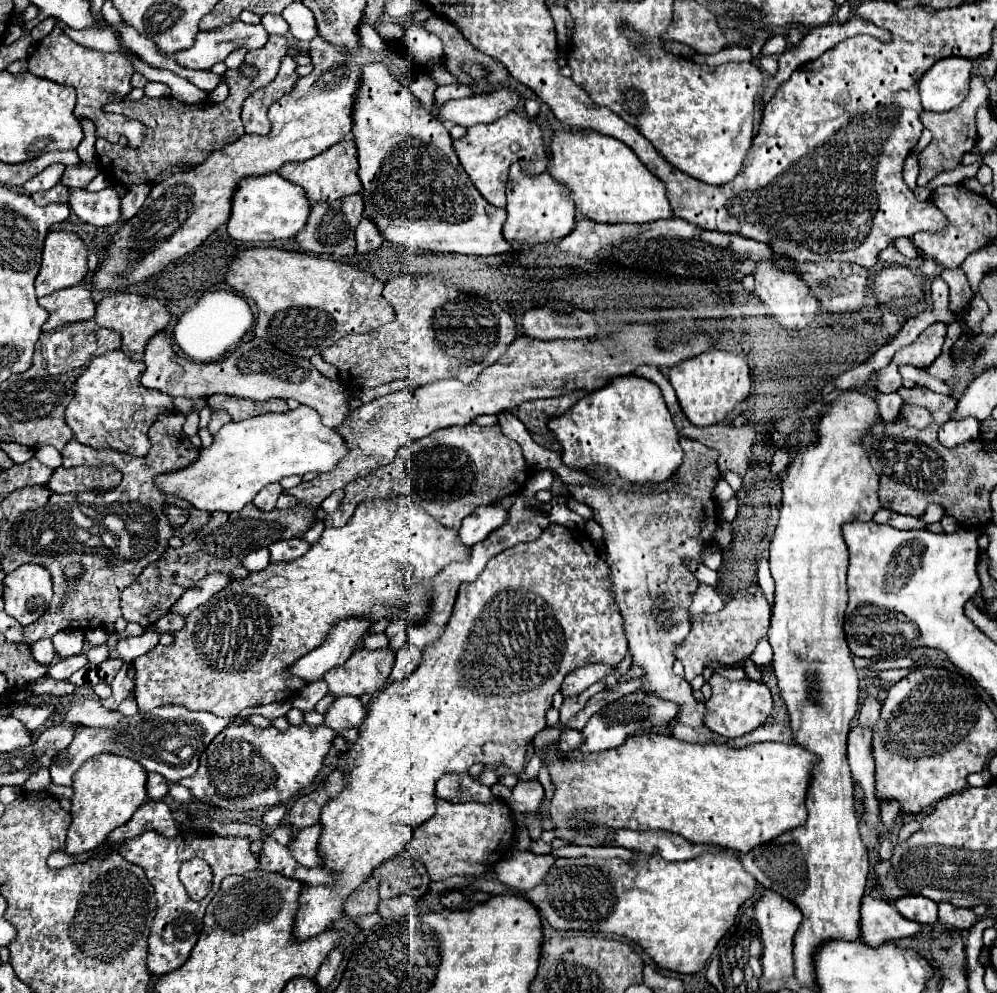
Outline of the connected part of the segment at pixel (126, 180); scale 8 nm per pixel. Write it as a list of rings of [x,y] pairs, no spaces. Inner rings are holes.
[[[270,36],[268,42],[258,48],[250,50],[246,54],[246,64],[256,66],[260,72],[256,78],[244,78],[240,70],[228,70],[228,84],[230,84],[230,94],[224,102],[214,104],[214,102],[202,102],[202,104],[184,104],[178,102],[172,96],[164,98],[148,98],[144,96],[142,100],[136,102],[112,102],[104,106],[104,112],[112,114],[124,114],[132,120],[140,120],[148,126],[148,140],[144,140],[144,146],[136,150],[128,150],[124,142],[112,144],[108,140],[98,140],[96,142],[96,154],[100,164],[104,166],[104,172],[110,182],[118,182],[126,188],[134,184],[146,184],[152,186],[156,182],[156,176],[160,176],[164,170],[172,166],[198,166],[202,164],[212,152],[224,148],[226,144],[238,140],[238,136],[244,136],[242,120],[240,120],[240,110],[242,102],[254,94],[256,90],[268,86],[280,68],[282,56],[290,50],[288,38],[286,36]]]

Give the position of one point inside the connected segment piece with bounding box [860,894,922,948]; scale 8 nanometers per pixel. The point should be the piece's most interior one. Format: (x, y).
(881, 923)

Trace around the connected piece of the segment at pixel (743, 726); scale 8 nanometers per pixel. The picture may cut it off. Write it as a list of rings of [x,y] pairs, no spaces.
[[[712,674],[712,678],[708,680],[710,688],[712,688],[712,696],[706,702],[708,714],[706,714],[706,724],[710,726],[710,730],[726,736],[726,738],[738,738],[744,736],[752,730],[756,730],[758,726],[762,726],[772,710],[772,696],[768,686],[752,682],[752,680],[742,680],[742,682],[732,682],[720,674]]]

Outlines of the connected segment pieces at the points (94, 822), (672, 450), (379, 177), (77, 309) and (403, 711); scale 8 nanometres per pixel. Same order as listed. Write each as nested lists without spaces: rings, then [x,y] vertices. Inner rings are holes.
[[[104,752],[86,760],[84,766],[80,766],[80,770],[76,772],[72,784],[72,824],[68,828],[66,852],[70,856],[90,852],[100,846],[112,830],[124,826],[138,810],[138,806],[146,800],[146,778],[148,772],[134,758]]]
[[[622,376],[608,384],[608,388],[600,388],[588,396],[584,396],[568,414],[560,418],[552,418],[552,430],[556,430],[556,440],[560,442],[564,454],[562,462],[574,470],[588,470],[588,468],[610,468],[616,470],[618,476],[630,484],[642,482],[664,482],[676,474],[682,464],[682,448],[678,430],[670,418],[670,412],[664,404],[660,388],[654,382],[636,376]]]
[[[384,64],[364,66],[362,88],[352,116],[366,216],[376,222],[386,240],[416,251],[474,256],[524,248],[502,236],[506,210],[492,206],[476,190],[452,148],[452,138],[444,124],[422,108],[414,94],[394,80]]]
[[[70,286],[38,298],[38,304],[48,310],[50,318],[42,326],[44,332],[52,332],[64,324],[90,320],[96,314],[96,304],[92,300],[92,292],[86,286]]]
[[[548,528],[534,542],[526,542],[526,544],[520,544],[520,546],[514,546],[514,548],[508,548],[508,550],[500,552],[496,558],[492,558],[488,562],[484,572],[474,582],[460,584],[458,598],[456,598],[456,604],[454,604],[454,614],[448,620],[442,636],[434,644],[424,648],[422,662],[410,676],[406,676],[400,682],[390,682],[374,698],[374,702],[370,704],[370,710],[368,710],[368,718],[364,720],[364,726],[360,728],[360,740],[356,744],[352,744],[348,752],[338,754],[338,758],[334,760],[336,768],[344,766],[348,770],[348,786],[344,788],[344,792],[340,792],[340,796],[332,798],[328,802],[328,806],[324,806],[324,810],[322,810],[320,824],[322,824],[324,832],[322,832],[318,848],[320,848],[324,860],[326,860],[326,868],[338,872],[340,882],[338,882],[336,888],[330,888],[330,886],[306,886],[304,894],[300,896],[300,908],[298,908],[298,914],[296,914],[294,936],[300,938],[300,940],[306,940],[310,936],[320,934],[334,920],[338,920],[342,916],[342,908],[344,908],[346,896],[358,884],[362,884],[364,878],[368,878],[378,864],[382,864],[384,860],[396,856],[408,844],[412,832],[434,814],[434,808],[436,808],[434,806],[434,802],[436,802],[434,784],[436,784],[436,780],[440,776],[444,776],[446,772],[466,774],[468,768],[472,764],[476,764],[476,762],[480,762],[484,766],[504,764],[516,774],[524,772],[526,746],[538,732],[542,732],[546,728],[544,716],[552,708],[552,698],[560,690],[560,684],[564,682],[564,678],[572,670],[588,666],[588,664],[616,666],[618,662],[624,660],[626,654],[628,654],[628,644],[624,642],[624,632],[620,630],[620,612],[616,610],[616,604],[612,602],[612,592],[610,592],[610,586],[608,586],[608,566],[606,566],[604,558],[600,558],[598,550],[594,550],[594,544],[586,536],[572,536],[572,532],[564,530],[564,528]]]

